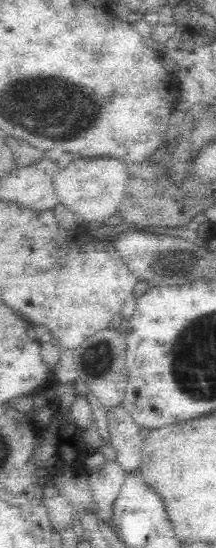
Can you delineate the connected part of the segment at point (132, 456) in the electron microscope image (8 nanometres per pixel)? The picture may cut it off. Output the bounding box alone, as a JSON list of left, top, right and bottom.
[107,406,144,475]

